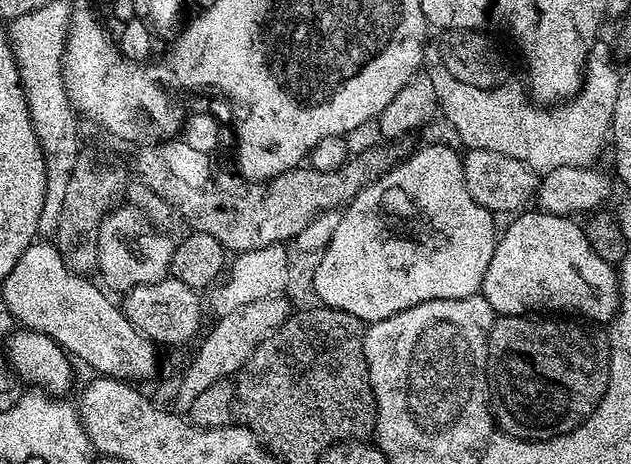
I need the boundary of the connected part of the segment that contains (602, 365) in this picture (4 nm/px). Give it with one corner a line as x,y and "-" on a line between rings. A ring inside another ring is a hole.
499,316
487,337
488,384
493,420
501,432
521,441
547,441
570,433
582,424
610,385
610,343
605,336
589,333
578,325
569,325
566,319
535,319
533,316

